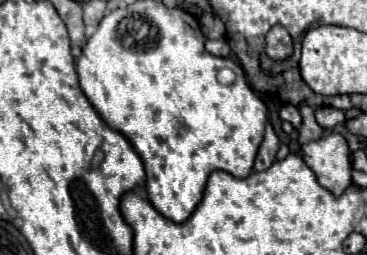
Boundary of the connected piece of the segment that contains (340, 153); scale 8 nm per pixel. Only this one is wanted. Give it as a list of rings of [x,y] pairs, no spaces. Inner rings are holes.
[[[333,132],[329,136],[303,144],[301,158],[315,172],[319,184],[333,194],[343,194],[343,190],[351,184],[349,144],[341,134]]]

